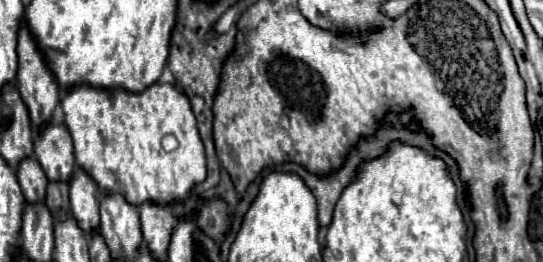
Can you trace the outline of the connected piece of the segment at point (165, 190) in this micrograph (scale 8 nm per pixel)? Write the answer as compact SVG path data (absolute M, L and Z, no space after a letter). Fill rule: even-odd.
M77 84L71 86L71 90L65 94L61 106L65 112L65 124L75 144L75 162L91 174L91 178L99 184L103 192L121 192L135 206L139 206L145 200L167 204L171 200L185 200L189 196L189 188L195 182L201 182L207 174L205 150L197 130L195 116L191 112L189 98L175 84L151 84L141 92ZM167 134L175 136L179 142L179 146L173 152L165 152L161 146L161 140Z

